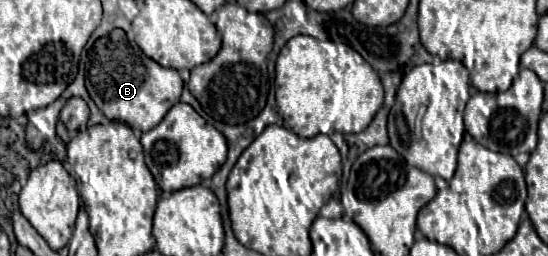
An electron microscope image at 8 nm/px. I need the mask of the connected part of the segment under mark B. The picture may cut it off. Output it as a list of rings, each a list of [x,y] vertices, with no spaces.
[[[120,28],[98,38],[90,50],[86,64],[86,90],[90,98],[108,120],[126,122],[132,130],[152,130],[164,118],[166,110],[180,100],[182,84],[178,70],[164,68],[148,58]]]

